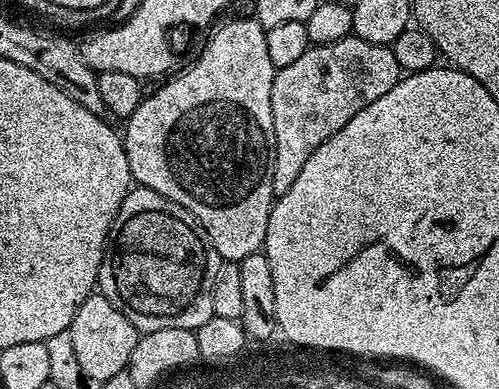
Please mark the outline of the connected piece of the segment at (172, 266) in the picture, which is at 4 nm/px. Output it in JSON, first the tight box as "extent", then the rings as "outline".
{"extent":[98,185,220,332],"outline":[[[136,185],[129,190],[112,222],[108,246],[104,248],[104,260],[100,266],[98,291],[108,298],[118,313],[122,313],[135,325],[137,332],[158,329],[195,331],[197,327],[206,325],[213,314],[210,289],[214,285],[220,262],[220,255],[212,250],[196,218],[189,211],[162,197],[162,193],[154,193],[154,189]]]}

